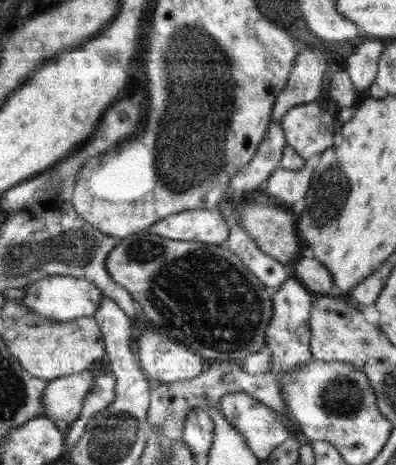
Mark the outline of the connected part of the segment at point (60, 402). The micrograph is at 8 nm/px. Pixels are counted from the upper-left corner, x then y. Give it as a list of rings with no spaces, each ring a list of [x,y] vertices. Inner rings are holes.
[[[87,369],[85,372],[49,380],[41,396],[41,403],[45,405],[41,415],[53,422],[66,420],[71,424],[77,420],[83,400],[89,396],[89,390],[93,390],[95,378],[91,369]]]

